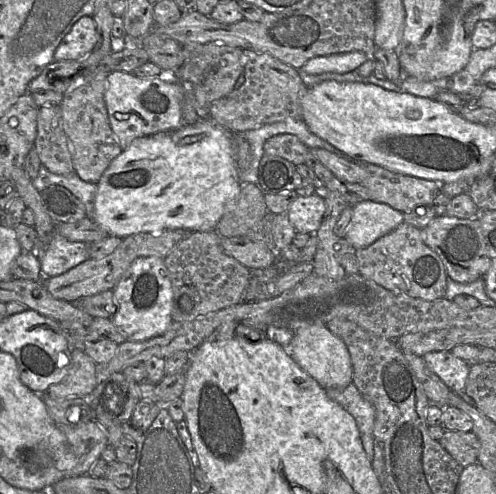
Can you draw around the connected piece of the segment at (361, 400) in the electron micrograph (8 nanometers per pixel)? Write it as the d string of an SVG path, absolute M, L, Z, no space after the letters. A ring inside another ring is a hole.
M353 383L344 388L329 388L325 392L355 419L366 457L372 462L375 423L375 408L372 403L363 397Z

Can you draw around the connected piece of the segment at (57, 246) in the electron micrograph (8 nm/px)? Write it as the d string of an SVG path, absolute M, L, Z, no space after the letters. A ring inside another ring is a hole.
M53 231L52 238L45 248L32 250L41 262L41 275L45 278L61 275L80 263L88 260L89 244L72 242Z

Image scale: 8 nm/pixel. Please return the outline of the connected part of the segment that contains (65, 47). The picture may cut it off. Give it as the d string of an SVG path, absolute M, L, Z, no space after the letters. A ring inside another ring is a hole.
M83 16L62 39L54 53L55 61L79 60L97 49L98 34L91 16Z

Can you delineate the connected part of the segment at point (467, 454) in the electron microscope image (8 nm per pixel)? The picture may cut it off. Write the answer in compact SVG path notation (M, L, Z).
M445 430L439 443L463 468L478 461L479 441L472 431Z

